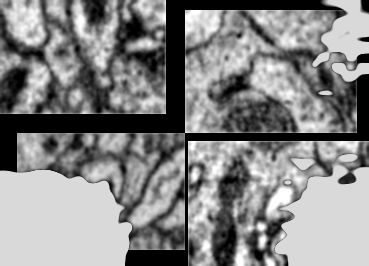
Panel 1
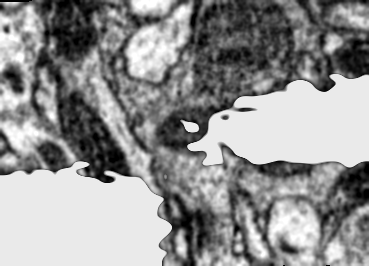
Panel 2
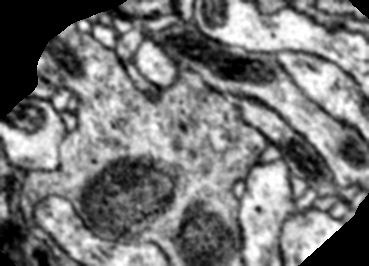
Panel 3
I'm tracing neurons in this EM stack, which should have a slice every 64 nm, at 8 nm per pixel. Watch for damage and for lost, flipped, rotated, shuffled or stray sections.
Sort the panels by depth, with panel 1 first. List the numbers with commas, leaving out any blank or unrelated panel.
1, 3, 2

